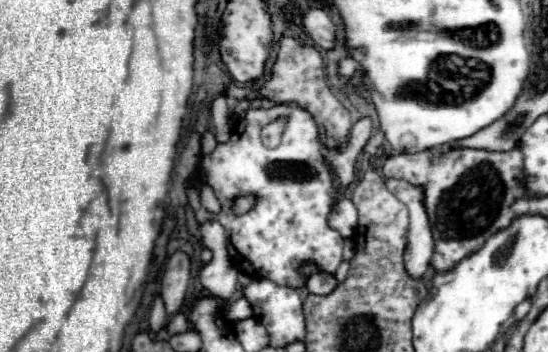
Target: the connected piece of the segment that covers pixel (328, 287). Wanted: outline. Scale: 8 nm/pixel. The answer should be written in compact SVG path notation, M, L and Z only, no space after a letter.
M319 272L308 278L306 287L312 294L325 295L335 289L335 278L327 276L324 272Z

